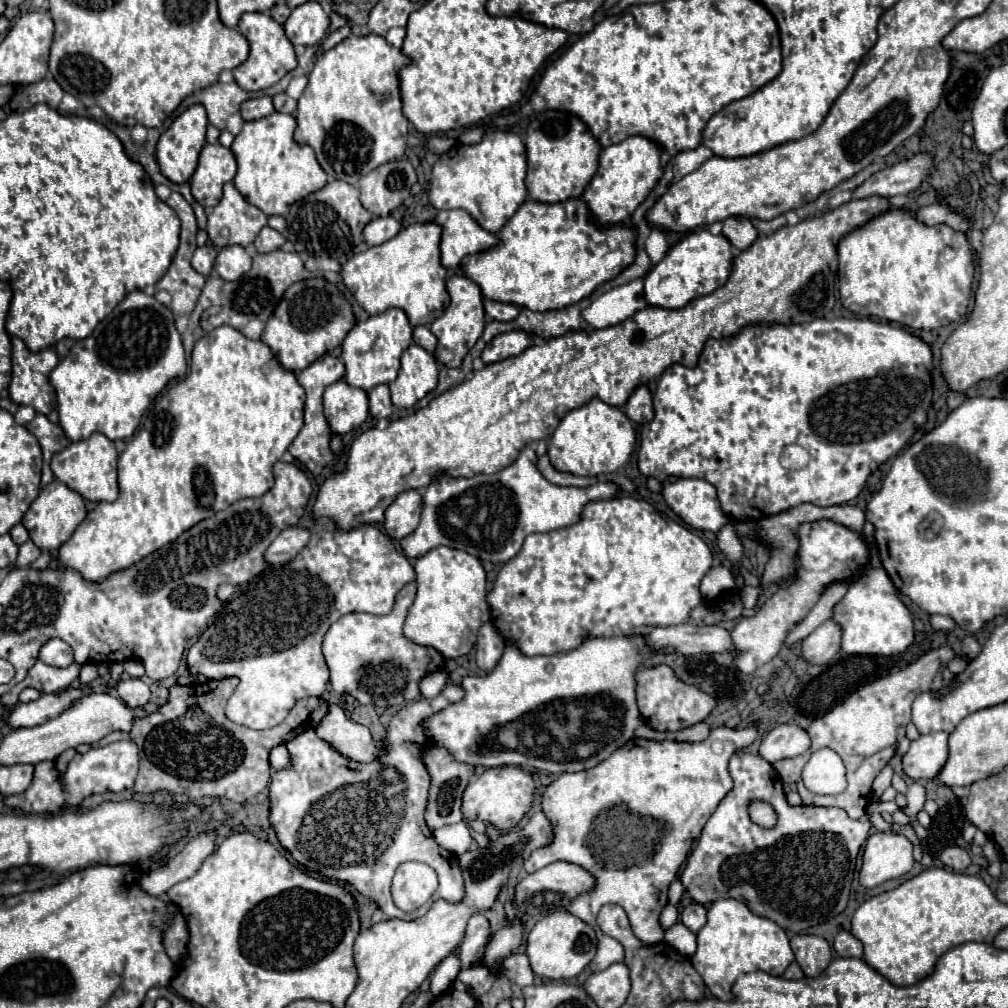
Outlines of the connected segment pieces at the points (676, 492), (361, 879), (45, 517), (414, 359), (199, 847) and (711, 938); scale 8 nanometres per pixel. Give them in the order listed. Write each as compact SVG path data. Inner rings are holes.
M677 479L663 483L665 503L693 529L717 533L729 519L719 507L717 489L701 479Z
M447 685L435 699L419 699L415 703L405 705L389 723L387 737L385 737L385 755L377 757L371 763L357 763L341 753L337 753L333 747L329 747L323 739L315 735L313 729L307 729L305 733L299 733L293 741L287 743L287 749L291 753L291 767L281 769L273 775L269 785L269 823L277 831L279 843L291 853L291 857L307 867L309 871L315 871L327 879L337 879L343 883L353 885L363 897L377 903L377 907L387 915L387 919L417 919L427 913L429 905L437 899L449 901L449 903L461 903L465 897L463 887L463 875L461 869L453 865L453 855L445 849L441 849L429 827L425 825L425 805L427 805L427 791L429 791L429 773L425 765L419 761L419 755L425 751L427 737L421 729L421 721L443 707L459 701L463 697L461 687ZM405 861L421 861L435 869L439 875L439 887L431 901L417 909L415 913L399 911L391 899L391 879L395 875L395 869Z
M53 481L49 485L45 485L39 493L39 497L29 505L27 513L23 515L23 525L29 531L31 541L43 549L43 551L55 551L59 549L77 529L77 525L85 519L87 509L83 503L83 497L79 493L75 493L73 489L69 489L65 483Z
M413 343L401 355L399 377L389 385L393 405L399 409L411 409L437 387L437 375L439 371L435 357Z
M197 833L187 845L159 869L147 871L139 885L151 897L163 897L175 883L189 879L215 849L215 833Z
M717 899L707 911L707 923L697 933L697 953L691 957L693 967L703 977L713 997L721 1001L733 999L731 987L739 975L751 971L765 971L769 975L783 975L793 961L789 937L767 917L759 917L737 899Z

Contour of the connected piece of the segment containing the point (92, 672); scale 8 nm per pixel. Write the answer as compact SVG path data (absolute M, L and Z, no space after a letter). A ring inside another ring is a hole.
M85 663L83 667L81 667L81 673L79 673L79 681L81 683L85 683L85 685L89 685L91 681L95 681L97 679L97 667L93 665L93 663Z

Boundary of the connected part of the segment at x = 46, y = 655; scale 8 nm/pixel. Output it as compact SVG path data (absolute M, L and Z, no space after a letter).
M49 639L39 651L39 659L53 667L69 667L73 663L73 649L61 639Z

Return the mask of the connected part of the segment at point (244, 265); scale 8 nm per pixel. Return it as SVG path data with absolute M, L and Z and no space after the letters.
M241 245L223 247L217 255L213 269L219 273L221 279L237 281L241 275L245 275L251 269L251 257L245 253Z

